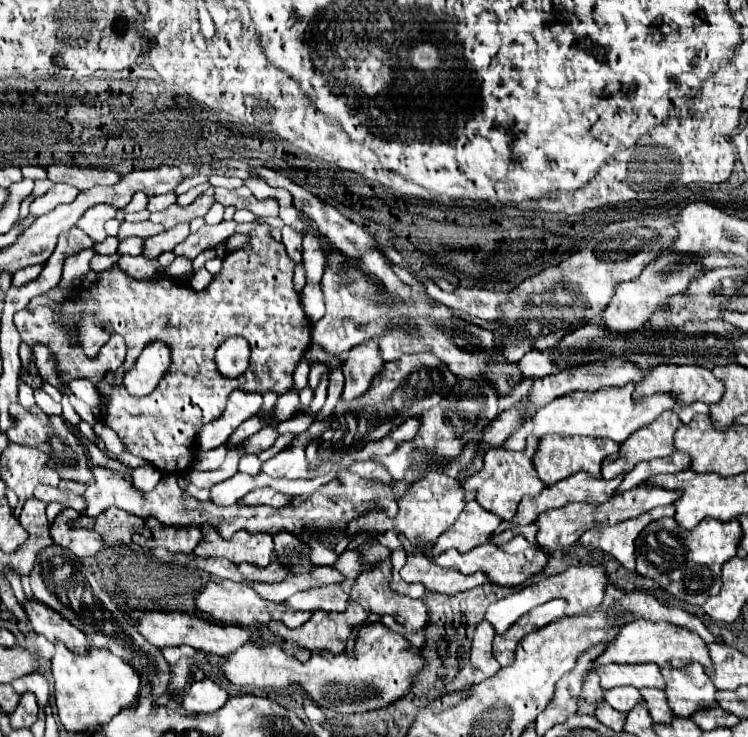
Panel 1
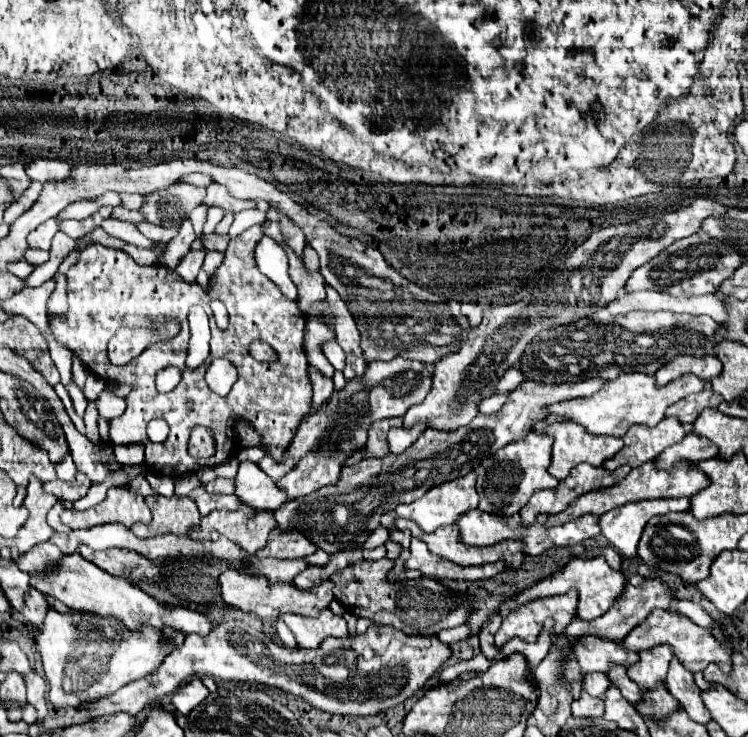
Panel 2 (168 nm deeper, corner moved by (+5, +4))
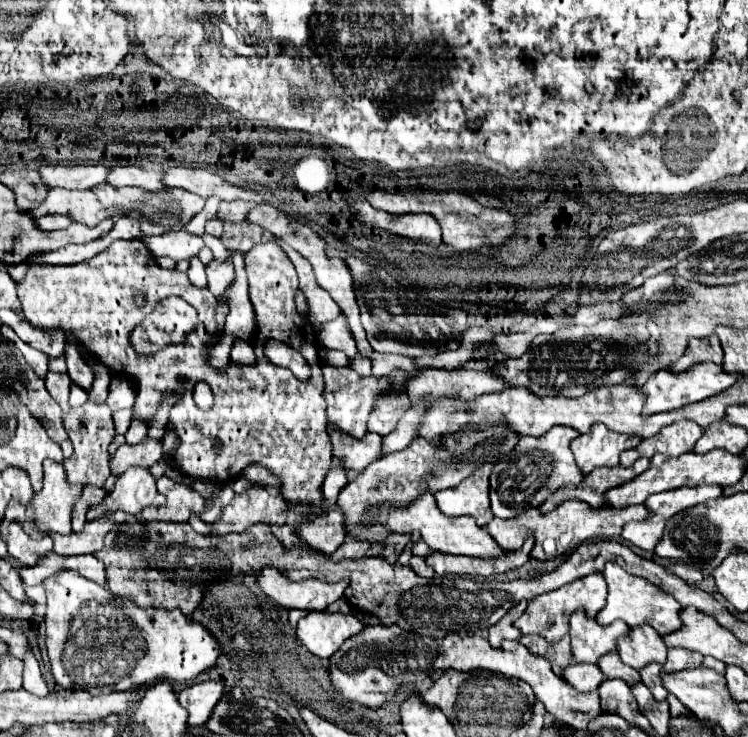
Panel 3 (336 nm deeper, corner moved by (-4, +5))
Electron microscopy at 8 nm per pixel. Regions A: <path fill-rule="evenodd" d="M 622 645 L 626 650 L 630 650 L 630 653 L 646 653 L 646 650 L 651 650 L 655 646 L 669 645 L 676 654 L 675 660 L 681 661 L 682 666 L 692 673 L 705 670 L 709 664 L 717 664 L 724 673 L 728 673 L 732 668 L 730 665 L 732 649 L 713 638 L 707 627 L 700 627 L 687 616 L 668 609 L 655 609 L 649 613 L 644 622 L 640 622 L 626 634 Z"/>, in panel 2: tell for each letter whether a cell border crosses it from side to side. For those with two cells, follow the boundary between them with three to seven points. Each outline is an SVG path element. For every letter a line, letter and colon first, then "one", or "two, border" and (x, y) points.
A: one

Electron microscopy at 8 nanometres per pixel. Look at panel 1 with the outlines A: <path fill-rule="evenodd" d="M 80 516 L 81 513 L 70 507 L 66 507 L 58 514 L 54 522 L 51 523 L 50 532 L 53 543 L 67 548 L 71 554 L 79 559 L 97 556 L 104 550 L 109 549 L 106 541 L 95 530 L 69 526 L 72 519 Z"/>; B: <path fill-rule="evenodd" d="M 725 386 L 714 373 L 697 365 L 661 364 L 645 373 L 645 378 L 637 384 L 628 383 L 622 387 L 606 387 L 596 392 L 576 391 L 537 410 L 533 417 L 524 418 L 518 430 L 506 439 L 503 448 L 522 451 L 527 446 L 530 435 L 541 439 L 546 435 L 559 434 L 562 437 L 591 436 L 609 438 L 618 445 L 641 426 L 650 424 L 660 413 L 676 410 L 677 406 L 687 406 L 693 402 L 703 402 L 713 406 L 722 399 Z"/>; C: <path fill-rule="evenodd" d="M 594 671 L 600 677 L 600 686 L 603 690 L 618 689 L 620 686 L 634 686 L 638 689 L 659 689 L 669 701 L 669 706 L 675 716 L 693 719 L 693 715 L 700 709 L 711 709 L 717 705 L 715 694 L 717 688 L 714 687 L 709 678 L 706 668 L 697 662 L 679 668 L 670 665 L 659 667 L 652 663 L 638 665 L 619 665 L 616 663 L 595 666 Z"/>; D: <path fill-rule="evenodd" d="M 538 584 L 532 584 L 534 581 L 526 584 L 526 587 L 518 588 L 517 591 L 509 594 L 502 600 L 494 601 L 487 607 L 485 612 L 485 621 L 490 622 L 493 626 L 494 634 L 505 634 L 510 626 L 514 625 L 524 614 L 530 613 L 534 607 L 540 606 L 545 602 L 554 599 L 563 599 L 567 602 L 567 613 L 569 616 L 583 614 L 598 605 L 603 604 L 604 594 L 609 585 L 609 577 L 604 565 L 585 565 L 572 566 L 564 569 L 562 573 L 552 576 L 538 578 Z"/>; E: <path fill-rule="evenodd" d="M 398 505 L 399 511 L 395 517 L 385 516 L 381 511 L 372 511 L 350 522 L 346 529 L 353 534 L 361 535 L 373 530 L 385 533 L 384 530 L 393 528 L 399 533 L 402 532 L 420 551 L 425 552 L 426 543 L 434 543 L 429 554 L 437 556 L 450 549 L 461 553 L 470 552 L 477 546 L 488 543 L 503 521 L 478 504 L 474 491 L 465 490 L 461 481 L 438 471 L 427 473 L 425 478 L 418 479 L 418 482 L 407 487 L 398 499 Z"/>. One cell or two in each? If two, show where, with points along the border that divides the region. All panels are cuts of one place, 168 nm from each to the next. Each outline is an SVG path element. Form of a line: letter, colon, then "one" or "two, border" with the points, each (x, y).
A: one
B: two, border (636, 384), (633, 395), (636, 400), (654, 392), (673, 392), (678, 405)
C: two, border (661, 667), (660, 672), (665, 681), (664, 690)
D: one
E: two, border (474, 499), (471, 499), (464, 506), (454, 521), (434, 543)

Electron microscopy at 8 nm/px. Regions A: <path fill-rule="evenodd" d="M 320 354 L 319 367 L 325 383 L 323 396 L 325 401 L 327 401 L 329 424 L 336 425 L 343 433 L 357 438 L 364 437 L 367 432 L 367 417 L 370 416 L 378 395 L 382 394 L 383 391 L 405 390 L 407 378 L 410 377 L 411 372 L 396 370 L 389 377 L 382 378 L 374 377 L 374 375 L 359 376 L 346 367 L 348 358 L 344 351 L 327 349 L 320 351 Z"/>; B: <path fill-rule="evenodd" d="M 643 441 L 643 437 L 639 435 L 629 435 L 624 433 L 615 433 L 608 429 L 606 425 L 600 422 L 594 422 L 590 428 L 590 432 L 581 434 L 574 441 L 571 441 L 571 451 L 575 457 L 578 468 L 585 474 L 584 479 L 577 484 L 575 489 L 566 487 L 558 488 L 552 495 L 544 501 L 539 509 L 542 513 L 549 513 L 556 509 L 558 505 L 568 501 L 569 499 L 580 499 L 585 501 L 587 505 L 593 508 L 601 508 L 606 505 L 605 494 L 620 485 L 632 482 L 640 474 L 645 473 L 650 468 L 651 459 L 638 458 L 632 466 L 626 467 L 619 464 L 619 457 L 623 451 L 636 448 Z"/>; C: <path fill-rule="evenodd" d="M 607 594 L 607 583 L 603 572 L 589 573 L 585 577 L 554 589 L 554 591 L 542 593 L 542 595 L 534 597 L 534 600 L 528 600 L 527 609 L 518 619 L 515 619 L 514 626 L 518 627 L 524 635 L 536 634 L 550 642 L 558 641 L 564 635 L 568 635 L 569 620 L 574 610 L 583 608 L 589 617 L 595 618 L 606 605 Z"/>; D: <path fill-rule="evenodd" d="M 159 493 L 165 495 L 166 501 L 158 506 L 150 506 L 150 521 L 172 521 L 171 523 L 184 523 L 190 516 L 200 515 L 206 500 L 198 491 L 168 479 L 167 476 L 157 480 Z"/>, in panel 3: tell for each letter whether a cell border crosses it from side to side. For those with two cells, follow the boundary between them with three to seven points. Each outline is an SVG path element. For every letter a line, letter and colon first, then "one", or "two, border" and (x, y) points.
A: two, border (321, 359), (334, 365), (345, 366)
B: two, border (618, 464), (598, 466), (585, 475)
C: one
D: one

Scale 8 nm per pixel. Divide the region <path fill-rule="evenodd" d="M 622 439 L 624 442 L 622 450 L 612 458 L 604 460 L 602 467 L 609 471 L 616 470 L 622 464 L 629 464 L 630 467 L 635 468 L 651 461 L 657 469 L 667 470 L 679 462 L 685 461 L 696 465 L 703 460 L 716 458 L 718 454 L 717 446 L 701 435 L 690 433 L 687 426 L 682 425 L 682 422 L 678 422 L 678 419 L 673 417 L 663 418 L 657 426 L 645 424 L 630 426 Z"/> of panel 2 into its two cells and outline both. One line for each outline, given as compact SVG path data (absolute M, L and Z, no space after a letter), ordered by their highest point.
M673 417L663 418L657 426L645 424L630 426L622 437L624 442L622 450L612 458L604 460L602 467L613 471L622 464L629 464L632 468L642 466L653 461L670 446L681 442L687 433L689 433L687 426Z
M689 432L681 442L658 454L652 462L657 469L667 470L684 461L696 465L703 460L716 458L717 454L717 446L701 435Z

